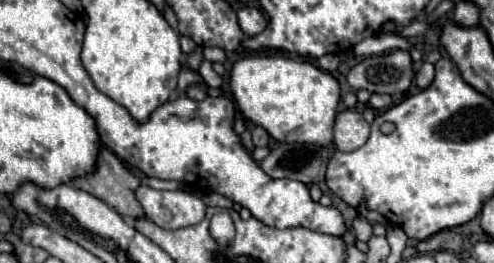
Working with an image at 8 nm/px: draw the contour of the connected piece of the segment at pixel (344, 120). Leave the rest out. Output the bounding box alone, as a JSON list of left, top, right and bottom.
[334,110,370,152]

